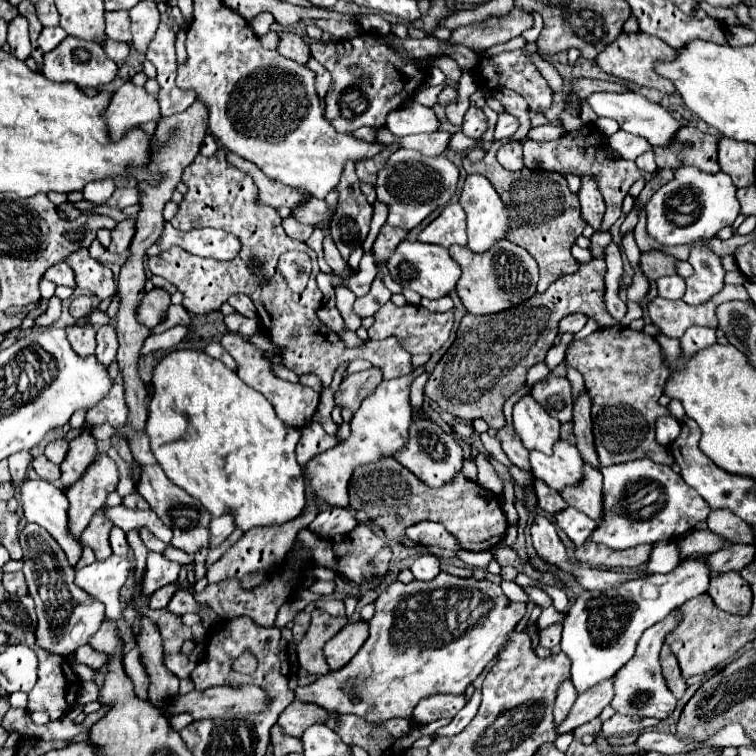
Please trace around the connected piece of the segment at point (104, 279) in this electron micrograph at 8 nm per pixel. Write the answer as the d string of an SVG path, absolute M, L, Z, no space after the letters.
M89 249L73 251L73 255L69 255L67 263L75 273L77 289L97 295L99 299L107 299L117 293L111 269L101 265L97 259L93 259L89 255Z

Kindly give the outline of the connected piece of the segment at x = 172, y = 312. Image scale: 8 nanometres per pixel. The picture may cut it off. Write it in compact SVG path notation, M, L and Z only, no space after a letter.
M171 305L167 311L166 320L151 329L151 334L160 334L176 325L185 325L188 328L188 335L191 330L190 327L190 315L181 305Z

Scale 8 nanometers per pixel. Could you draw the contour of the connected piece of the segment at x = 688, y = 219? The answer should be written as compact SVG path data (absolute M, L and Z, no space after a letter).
M695 167L677 169L675 179L655 191L645 205L649 237L659 245L683 245L701 237L715 237L721 227L733 225L739 215L735 191L733 181L723 171L709 175Z

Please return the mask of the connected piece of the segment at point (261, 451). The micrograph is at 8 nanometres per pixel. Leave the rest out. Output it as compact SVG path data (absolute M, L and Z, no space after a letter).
M177 349L177 351L171 351L167 353L161 361L155 363L153 367L153 375L151 375L151 397L149 397L149 415L147 415L147 427L145 427L145 433L149 435L149 441L151 441L151 451L155 455L155 459L159 461L161 469L165 471L165 475L177 483L181 489L185 489L191 497L195 497L213 517L219 517L223 515L225 511L233 511L235 515L235 525L241 529L241 531L247 531L251 527L259 527L259 525L281 525L281 523L287 523L291 519L295 519L301 509L305 507L305 485L301 483L301 465L297 463L295 459L295 445L301 437L301 433L293 427L285 427L283 421L275 415L275 409L271 407L271 403L255 389L247 387L239 375L231 369L227 369L221 361L209 357L207 353L203 351L197 351L197 349Z

